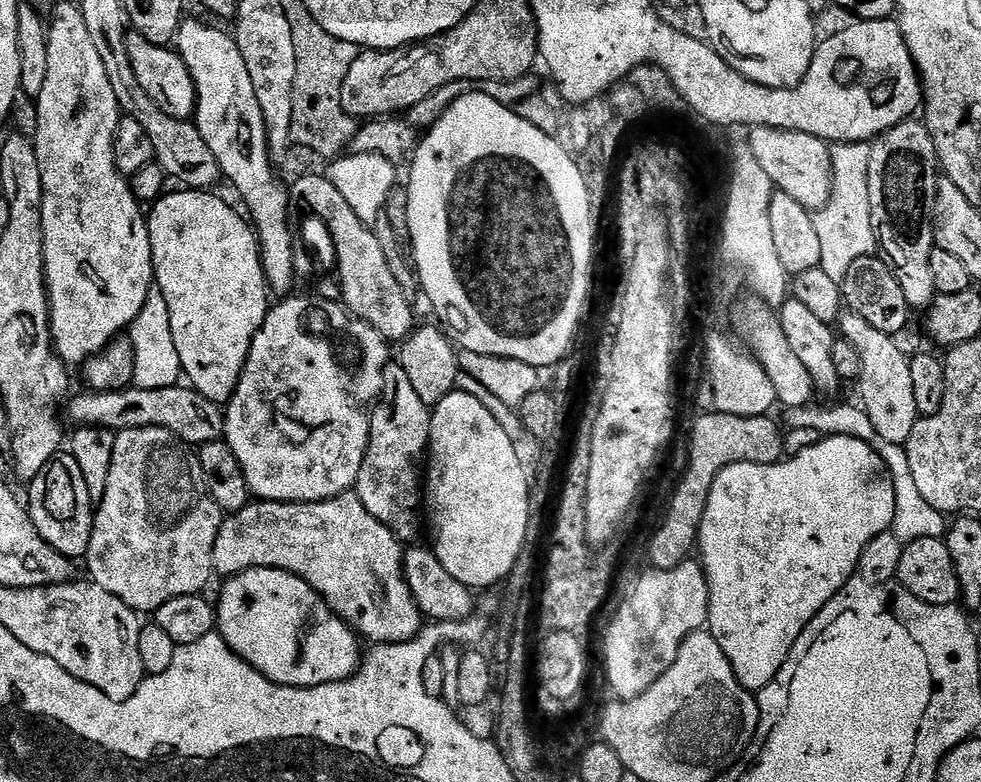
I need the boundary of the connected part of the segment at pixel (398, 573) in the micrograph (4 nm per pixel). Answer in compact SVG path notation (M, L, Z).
M349 490L333 500L319 500L305 504L283 504L273 500L250 502L242 510L231 513L221 523L214 542L212 571L217 577L237 576L251 568L281 568L302 578L327 602L336 615L352 627L365 641L373 645L397 644L412 640L420 633L420 608L410 594L404 578L404 548L396 535Z

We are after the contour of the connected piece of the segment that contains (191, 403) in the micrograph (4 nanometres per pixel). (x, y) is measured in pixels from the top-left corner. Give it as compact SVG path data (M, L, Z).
M177 386L163 388L162 390L142 390L138 387L124 389L123 392L93 392L84 390L81 396L73 395L66 404L66 416L73 420L73 425L87 426L89 428L111 428L113 432L125 432L127 428L145 428L158 426L170 430L177 440L183 440L189 446L209 444L215 440L224 440L224 414L221 405L210 402L202 394L198 394L191 386Z

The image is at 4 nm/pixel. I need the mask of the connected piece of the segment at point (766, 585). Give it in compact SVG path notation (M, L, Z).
M849 436L823 438L816 445L811 445L796 456L785 458L778 464L751 464L750 462L731 464L721 470L718 478L714 478L714 486L706 502L698 541L698 560L704 569L704 577L708 579L706 628L716 639L718 646L722 646L722 654L726 654L726 662L730 662L745 692L760 693L776 677L778 670L782 670L794 642L798 642L804 627L818 615L822 606L826 606L826 602L834 598L834 594L838 594L838 590L842 590L845 582L857 575L862 550L866 550L866 542L870 542L870 538L874 538L880 532L891 529L895 509L894 486L884 470L882 458L874 454L874 450L866 446L866 442Z

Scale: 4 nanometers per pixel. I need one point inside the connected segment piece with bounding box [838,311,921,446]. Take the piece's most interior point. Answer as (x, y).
(886, 391)

